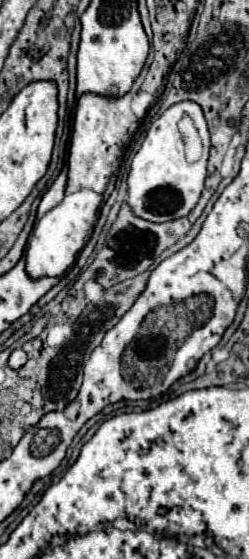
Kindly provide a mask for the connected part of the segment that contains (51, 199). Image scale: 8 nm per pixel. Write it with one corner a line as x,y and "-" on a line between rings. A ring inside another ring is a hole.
62,170
58,174
58,178
52,182
52,186
44,192
40,206
38,206
38,218
42,218
54,204
58,204
64,196
64,188
66,188
66,170

